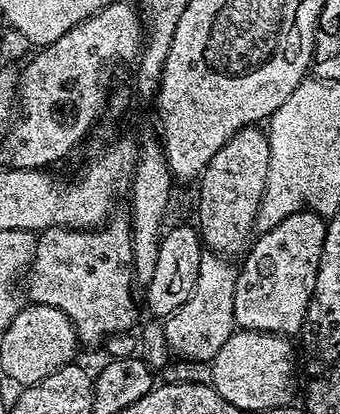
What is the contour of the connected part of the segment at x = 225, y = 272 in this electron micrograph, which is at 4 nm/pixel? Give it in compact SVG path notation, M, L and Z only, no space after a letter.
M217 253L203 254L200 273L196 273L196 285L188 301L184 301L184 305L180 305L174 315L165 316L167 345L175 356L191 363L210 363L216 353L220 353L224 341L234 334L234 294L238 272L235 264L230 263L233 262Z

